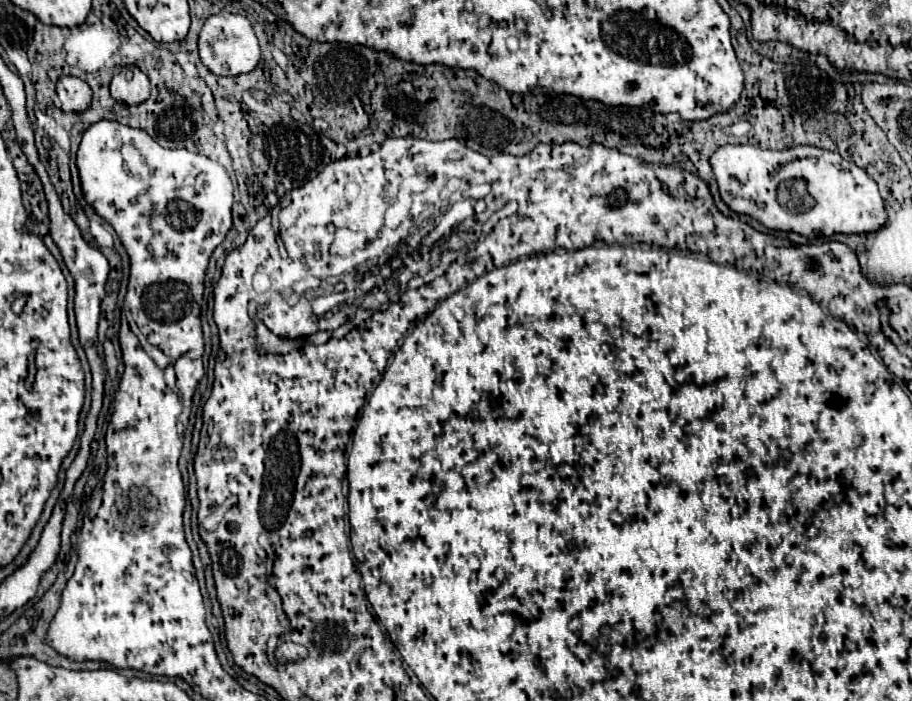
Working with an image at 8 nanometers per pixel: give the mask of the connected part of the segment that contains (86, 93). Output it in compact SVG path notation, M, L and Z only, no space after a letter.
M61 77L57 81L57 95L63 113L83 113L91 105L91 87L79 77Z

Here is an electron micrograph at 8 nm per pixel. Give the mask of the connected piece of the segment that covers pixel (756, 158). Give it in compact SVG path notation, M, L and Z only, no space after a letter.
M723 145L713 153L711 167L721 199L729 209L757 219L767 229L793 231L811 239L811 235L831 237L835 233L875 233L887 223L887 211L877 183L855 163L849 163L841 155L821 147L797 145L783 151L771 151L757 145Z

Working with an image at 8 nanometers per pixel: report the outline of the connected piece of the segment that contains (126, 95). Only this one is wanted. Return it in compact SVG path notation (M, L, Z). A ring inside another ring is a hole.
M127 65L111 81L111 97L127 105L139 105L149 97L149 79L137 67Z

